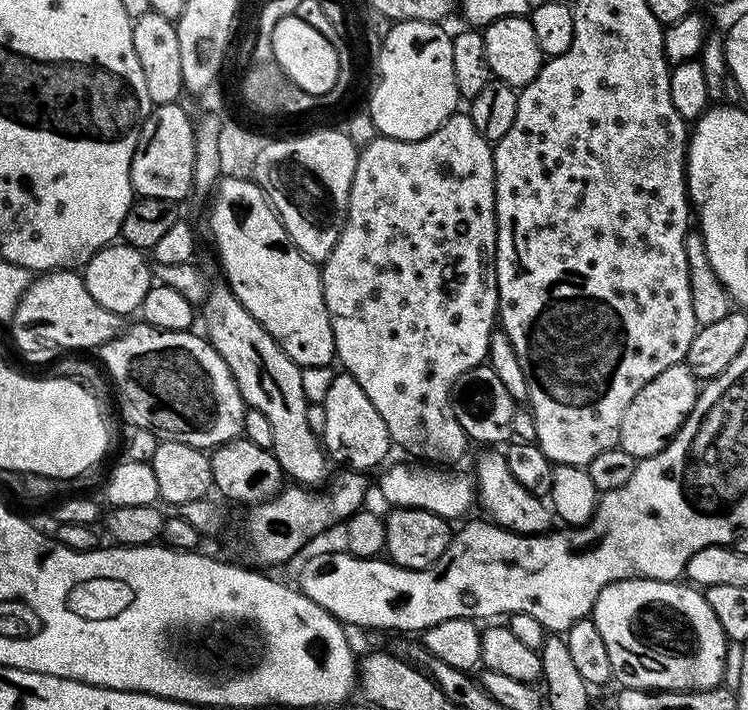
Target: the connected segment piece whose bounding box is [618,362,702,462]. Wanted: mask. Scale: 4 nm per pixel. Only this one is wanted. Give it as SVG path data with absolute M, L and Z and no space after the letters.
M681 362L674 366L666 366L658 378L650 378L638 394L634 394L630 406L626 406L626 414L622 414L619 448L626 450L637 462L658 454L672 441L672 435L681 428L694 410L694 402L700 397L702 384L696 375Z

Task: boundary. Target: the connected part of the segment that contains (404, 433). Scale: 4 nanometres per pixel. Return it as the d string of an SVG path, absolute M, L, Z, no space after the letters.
M457 114L452 116L445 122L441 128L434 130L434 134L430 134L421 140L395 140L389 136L377 135L376 140L372 140L368 145L359 149L356 157L356 169L354 170L354 182L350 186L350 206L348 207L348 223L345 224L340 240L334 246L334 250L328 257L322 261L320 268L320 281L322 282L322 290L324 291L324 301L326 302L326 310L330 314L330 326L334 330L334 346L336 347L335 359L340 360L340 364L347 375L354 378L354 382L358 382L358 386L362 386L362 390L366 390L366 398L370 398L370 402L374 402L374 410L378 410L378 414L382 414L382 422L386 422L386 430L390 434L393 445L404 452L409 452L409 457L415 458L420 462L431 462L436 466L452 466L455 460L460 460L464 456L464 451L470 445L470 439L464 432L462 426L455 416L452 409L453 388L459 382L460 376L466 374L471 368L483 365L488 358L488 347L490 346L490 338L498 324L498 309L500 307L500 295L498 294L498 286L496 285L496 167L494 166L494 148L486 139L482 138L482 134L478 134L478 126L474 126L471 115Z

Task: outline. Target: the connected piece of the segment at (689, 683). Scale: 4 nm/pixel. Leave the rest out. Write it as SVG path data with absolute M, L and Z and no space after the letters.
M619 580L613 584L607 584L600 591L598 598L592 607L590 617L598 632L602 634L602 639L606 642L607 653L610 654L610 666L617 685L625 688L646 688L657 692L705 692L711 688L721 687L724 676L724 659L728 656L730 642L724 637L722 626L718 622L718 617L714 610L710 610L710 602L706 602L703 591L699 587L688 582L677 582L674 580Z

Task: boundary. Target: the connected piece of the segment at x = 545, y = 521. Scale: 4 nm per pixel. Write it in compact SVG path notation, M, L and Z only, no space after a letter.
M488 446L483 449L484 460L476 464L474 471L474 483L479 507L488 511L487 519L491 523L499 524L501 528L517 537L540 536L553 527L554 509L543 496L530 494L523 486L514 482L514 474L510 474L510 466L506 466L506 458L503 451L496 446Z

